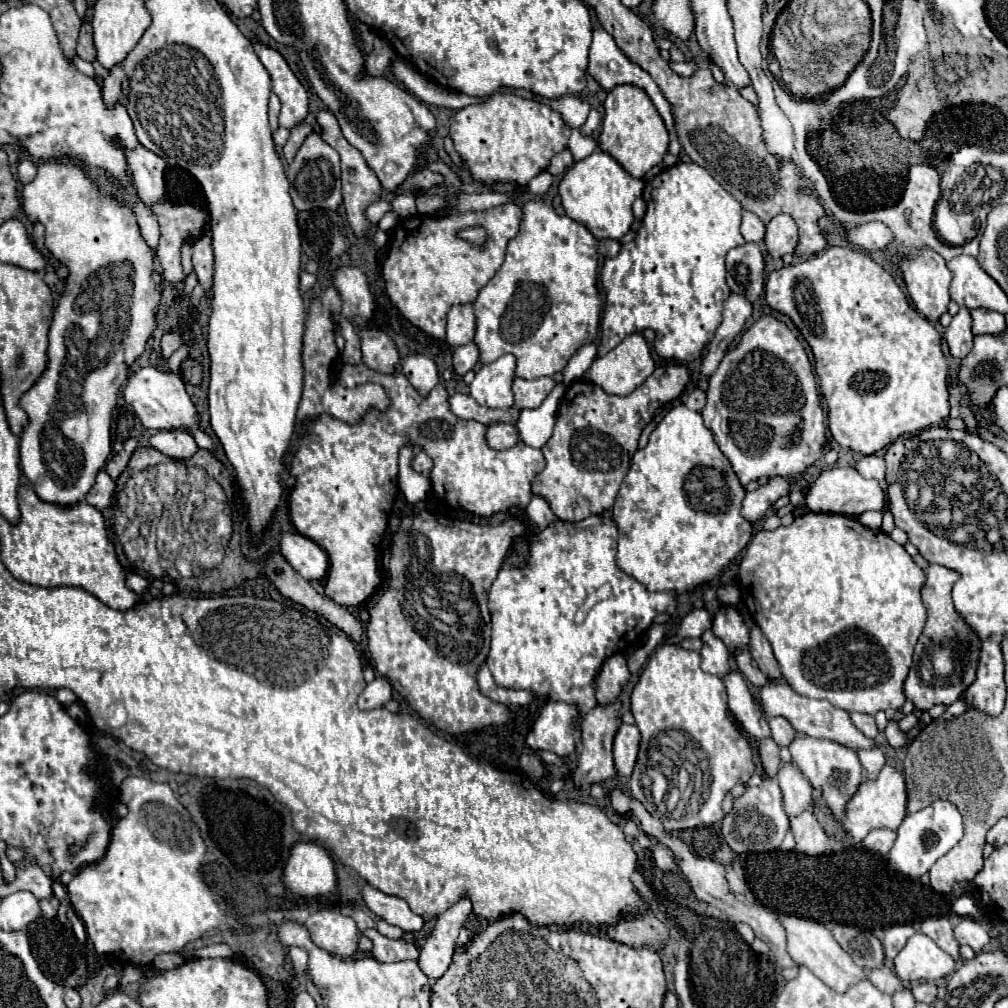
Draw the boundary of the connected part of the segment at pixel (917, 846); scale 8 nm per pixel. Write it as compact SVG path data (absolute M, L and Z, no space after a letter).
M936 800L930 806L926 806L924 810L910 814L902 820L900 828L896 830L896 842L886 858L888 870L892 870L904 878L918 880L932 868L932 864L942 854L946 854L952 846L956 846L960 842L960 838L962 838L962 816L960 816L958 808L946 800Z

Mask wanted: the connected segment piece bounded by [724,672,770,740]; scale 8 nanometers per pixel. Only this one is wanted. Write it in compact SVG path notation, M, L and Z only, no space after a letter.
M730 672L724 678L724 684L728 690L728 708L740 722L744 732L754 740L768 738L770 736L768 720L764 718L760 706L752 700L746 680L738 672Z

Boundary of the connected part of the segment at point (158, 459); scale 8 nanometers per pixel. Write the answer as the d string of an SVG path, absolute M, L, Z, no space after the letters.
M140 446L140 448L136 448L134 454L132 454L132 458L130 458L130 462L128 462L128 466L126 466L126 470L124 470L124 474L122 474L122 478L118 480L118 488L122 488L126 484L126 480L128 480L128 476L132 476L134 472L140 472L140 470L144 470L148 466L164 464L168 460L170 460L168 456L160 454L152 446L144 446L144 448Z

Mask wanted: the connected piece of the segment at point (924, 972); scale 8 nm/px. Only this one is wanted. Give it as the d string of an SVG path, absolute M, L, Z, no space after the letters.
M916 932L894 958L894 972L902 982L930 982L948 976L954 970L954 960L936 942Z

